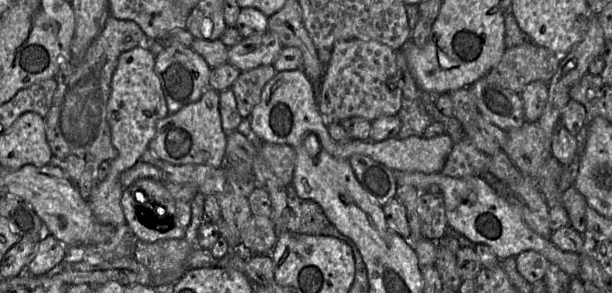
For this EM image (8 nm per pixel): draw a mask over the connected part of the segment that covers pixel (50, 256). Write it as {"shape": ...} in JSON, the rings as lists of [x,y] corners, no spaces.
{"shape":[[[52,234],[38,242],[37,250],[28,263],[25,273],[43,275],[53,269],[66,257],[66,247]]]}

